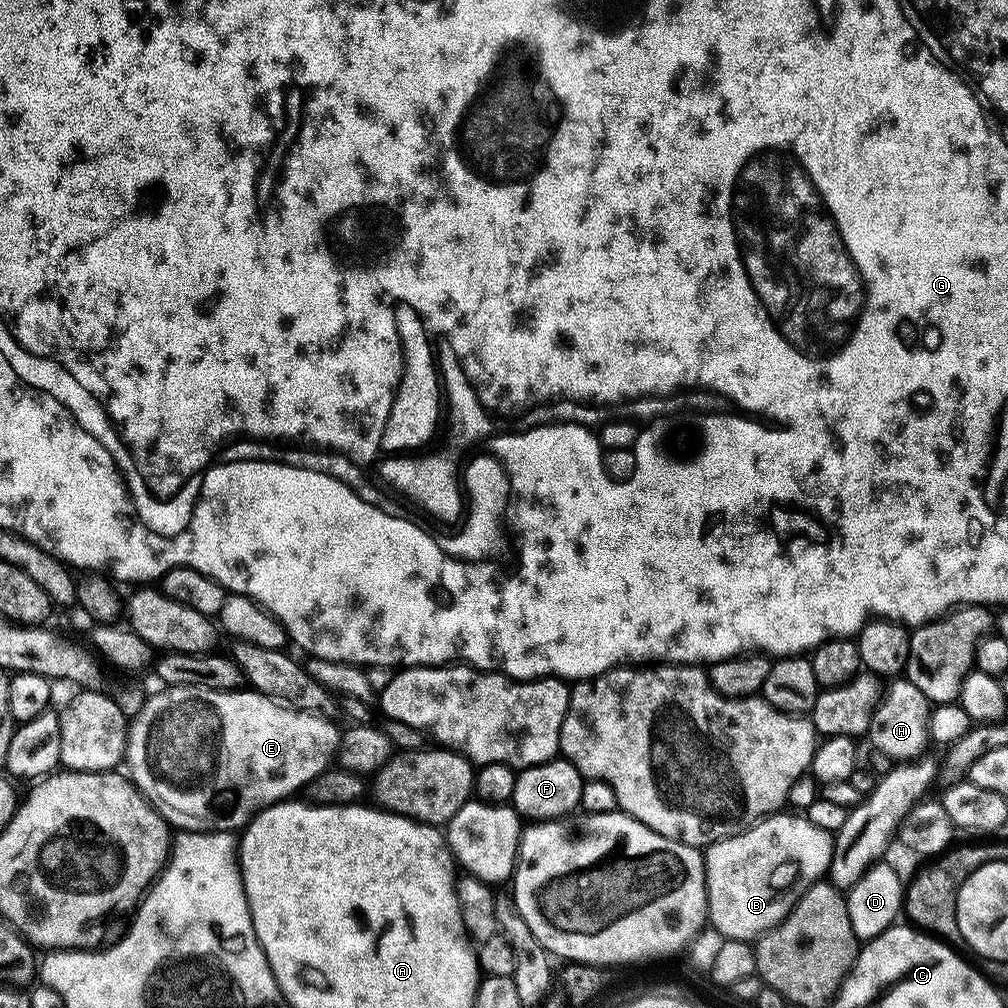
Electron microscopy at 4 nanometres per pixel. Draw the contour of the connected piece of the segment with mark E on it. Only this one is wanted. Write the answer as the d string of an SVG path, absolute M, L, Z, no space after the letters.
M165 687L164 692L152 696L140 708L140 713L131 717L128 726L128 750L126 768L133 784L139 788L148 803L163 816L164 821L173 829L186 832L230 832L243 829L262 809L271 804L279 804L297 795L296 791L307 789L308 783L333 767L342 745L341 729L336 729L331 719L316 715L315 712L301 712L283 702L277 702L270 696L264 696L255 690L237 690L219 692L213 688Z

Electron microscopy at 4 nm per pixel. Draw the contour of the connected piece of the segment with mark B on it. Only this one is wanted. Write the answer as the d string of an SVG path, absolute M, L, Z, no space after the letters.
M773 814L756 821L751 828L737 836L715 840L707 845L704 857L704 885L708 891L708 919L726 940L755 941L781 924L802 895L802 889L823 881L831 866L833 833L822 830L808 821L807 815L784 816Z

